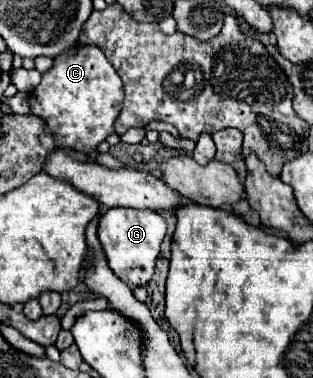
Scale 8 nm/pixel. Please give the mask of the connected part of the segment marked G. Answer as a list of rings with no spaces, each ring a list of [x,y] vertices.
[[[115,207],[115,209],[107,209],[101,215],[97,237],[107,255],[111,271],[131,287],[145,287],[153,277],[155,261],[157,261],[165,231],[167,231],[167,225],[157,211]]]

